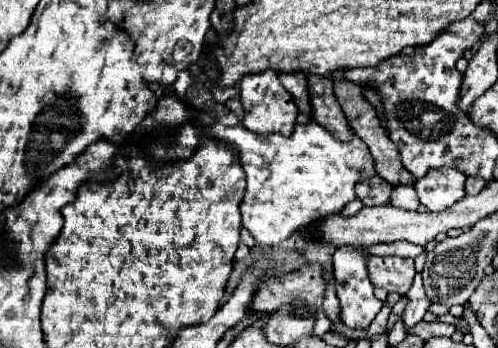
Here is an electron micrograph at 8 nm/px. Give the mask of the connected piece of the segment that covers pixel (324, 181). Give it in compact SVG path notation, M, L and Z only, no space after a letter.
M315 120L295 124L289 138L281 134L261 136L243 126L227 128L213 124L203 128L207 136L235 144L247 174L247 190L241 200L243 226L259 244L279 244L295 230L309 226L329 214L339 214L347 202L355 198L355 184L375 176L375 160L369 148L353 136L349 142L335 140L331 132Z

